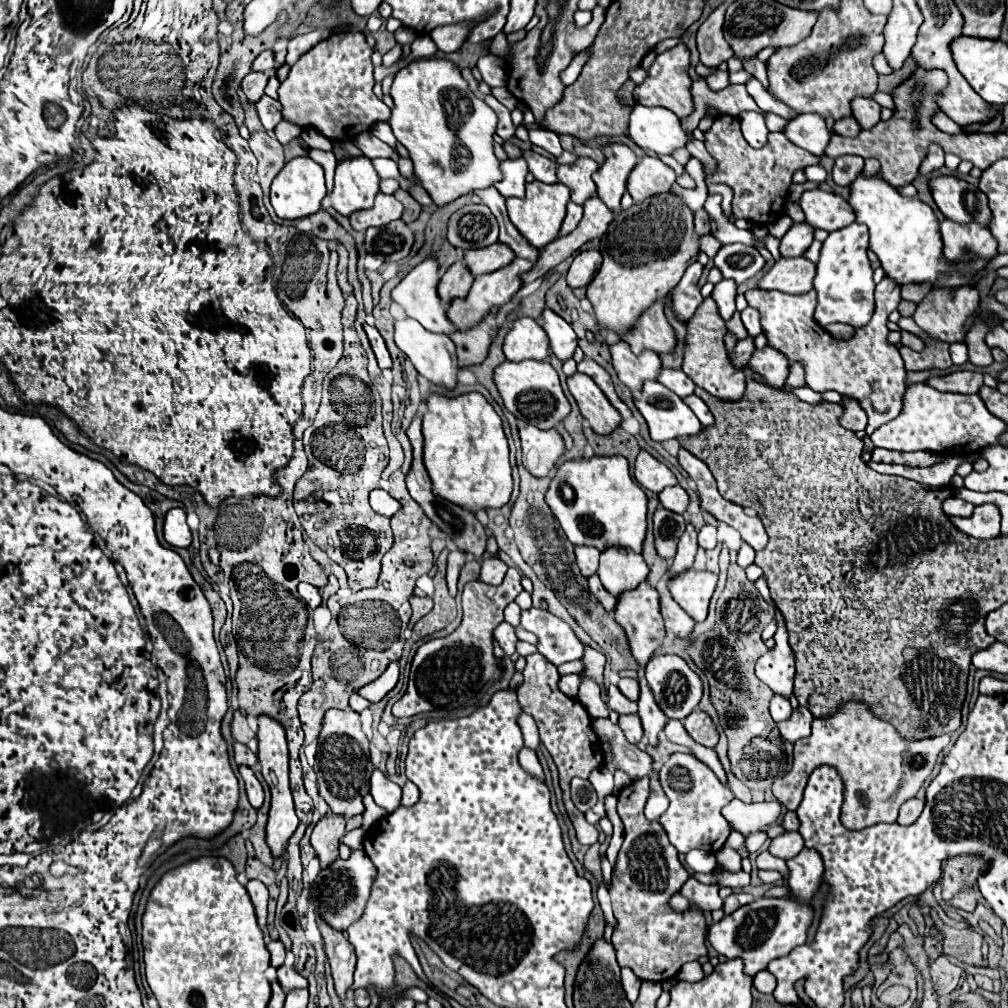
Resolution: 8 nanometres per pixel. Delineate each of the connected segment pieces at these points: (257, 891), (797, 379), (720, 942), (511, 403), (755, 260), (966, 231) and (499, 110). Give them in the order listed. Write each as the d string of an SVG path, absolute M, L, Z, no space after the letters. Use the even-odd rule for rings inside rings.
M249 880L247 882L247 892L249 892L251 902L255 906L259 926L265 932L265 942L269 942L269 934L267 934L267 928L265 928L265 922L267 922L267 888L259 880Z
M791 364L791 374L789 374L789 380L784 386L786 388L807 386L805 384L805 368L801 364Z
M803 848L795 858L787 860L787 866L791 896L787 898L761 896L755 902L737 908L721 922L715 922L707 936L709 944L725 958L743 958L745 972L751 976L755 976L759 970L765 970L771 960L781 958L789 954L793 948L805 944L809 928L813 924L815 914L811 902L813 896L819 892L825 874L821 854L813 848Z
M505 360L495 368L495 386L505 402L505 408L519 420L525 420L527 424L537 426L539 430L555 428L569 412L571 404L565 398L559 376L555 368L549 362L535 362L535 360L523 360L523 362L509 362Z
M727 244L715 256L715 266L721 270L723 278L731 278L737 284L749 280L763 270L765 260L757 248L745 244Z
M945 220L941 222L941 236L943 236L943 256L949 260L959 260L969 254L983 260L993 260L997 256L995 238L985 226L955 224L951 220Z
M491 94L485 96L483 100L485 100L487 106L491 106L491 108L495 110L495 114L497 114L497 118L499 118L499 122L497 122L497 134L499 134L503 140L511 138L511 136L515 134L515 126L513 126L513 122L511 122L509 110L507 110L495 96L491 96Z

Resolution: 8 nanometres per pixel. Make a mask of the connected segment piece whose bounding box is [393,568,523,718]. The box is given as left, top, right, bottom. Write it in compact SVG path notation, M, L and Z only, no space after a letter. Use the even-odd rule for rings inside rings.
M509 568L499 586L489 586L481 580L465 584L461 594L463 620L459 628L445 638L431 638L419 646L411 662L407 692L393 704L393 716L415 716L439 708L455 710L475 698L485 682L497 682L493 630L503 622L503 608L513 602L519 592L523 592L523 586L517 568Z

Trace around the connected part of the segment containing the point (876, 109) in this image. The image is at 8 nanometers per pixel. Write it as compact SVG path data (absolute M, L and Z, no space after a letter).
M853 98L851 100L851 108L853 108L853 116L859 122L861 128L873 128L881 118L881 106L873 100L873 98Z

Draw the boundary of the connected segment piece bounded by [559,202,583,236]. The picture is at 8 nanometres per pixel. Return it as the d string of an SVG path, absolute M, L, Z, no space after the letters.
M569 202L567 204L567 216L565 216L563 226L559 230L559 236L565 236L565 234L573 232L577 228L577 224L581 222L581 214L583 214L583 208L579 204L575 204L575 202Z

